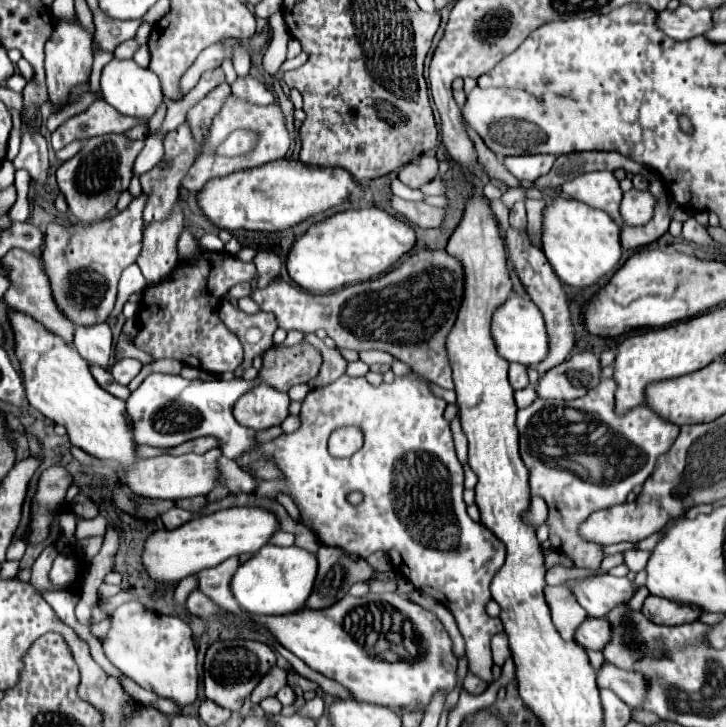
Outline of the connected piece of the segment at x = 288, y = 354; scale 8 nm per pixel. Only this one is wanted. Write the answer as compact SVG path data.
M311 343L287 349L269 349L263 357L259 377L277 391L289 391L297 383L309 383L321 369L321 353Z

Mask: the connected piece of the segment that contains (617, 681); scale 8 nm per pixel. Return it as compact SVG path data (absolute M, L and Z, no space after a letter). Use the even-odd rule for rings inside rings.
M603 663L597 669L597 685L601 689L611 689L623 703L627 703L631 709L639 707L645 699L647 687L643 681L643 675L633 671L617 669L609 663Z

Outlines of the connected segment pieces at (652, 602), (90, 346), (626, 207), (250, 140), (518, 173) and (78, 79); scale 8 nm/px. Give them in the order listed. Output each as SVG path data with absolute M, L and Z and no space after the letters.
M649 595L645 599L641 611L657 625L685 625L685 623L697 621L705 613L701 607L675 603L665 597L655 597L655 595Z
M97 323L93 327L77 327L73 345L85 361L107 367L113 351L111 329L107 323Z
M631 189L623 195L621 201L621 219L629 227L639 227L649 223L657 207L657 199L649 191Z
M233 131L217 151L221 155L241 155L241 153L251 151L253 145L255 145L255 133L253 131Z
M521 155L521 157L505 157L503 165L511 175L519 181L537 181L545 175L555 163L555 155Z
M77 17L73 19L57 19L53 27L53 35L45 43L45 75L47 75L47 91L49 101L61 103L69 97L71 87L89 79L93 63L93 35L79 23Z

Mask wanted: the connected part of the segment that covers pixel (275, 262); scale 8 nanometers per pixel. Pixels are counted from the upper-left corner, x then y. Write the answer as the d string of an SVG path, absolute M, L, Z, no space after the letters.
M259 251L253 259L255 267L257 267L257 273L259 273L259 279L261 283L269 283L271 279L275 279L279 273L281 273L281 259L271 253L271 251Z

